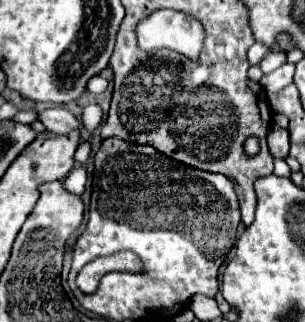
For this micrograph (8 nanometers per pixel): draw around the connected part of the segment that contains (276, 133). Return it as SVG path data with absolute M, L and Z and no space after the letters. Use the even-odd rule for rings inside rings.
M271 125L267 141L269 141L269 151L271 151L273 157L279 157L279 159L287 157L287 153L289 153L289 133L287 133L287 129L281 129L279 125Z

